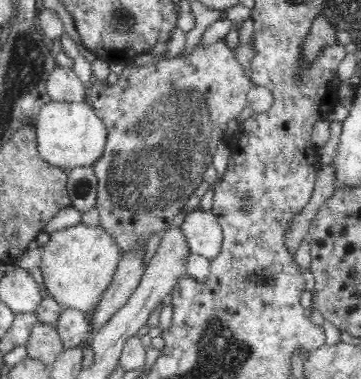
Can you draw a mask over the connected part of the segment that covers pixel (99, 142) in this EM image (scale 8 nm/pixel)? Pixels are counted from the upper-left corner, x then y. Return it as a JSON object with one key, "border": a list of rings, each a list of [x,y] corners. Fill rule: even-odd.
{"border":[[[87,100],[50,101],[36,116],[35,126],[39,155],[48,164],[63,170],[95,165],[104,156],[105,146],[108,146],[111,136],[104,120]]]}

